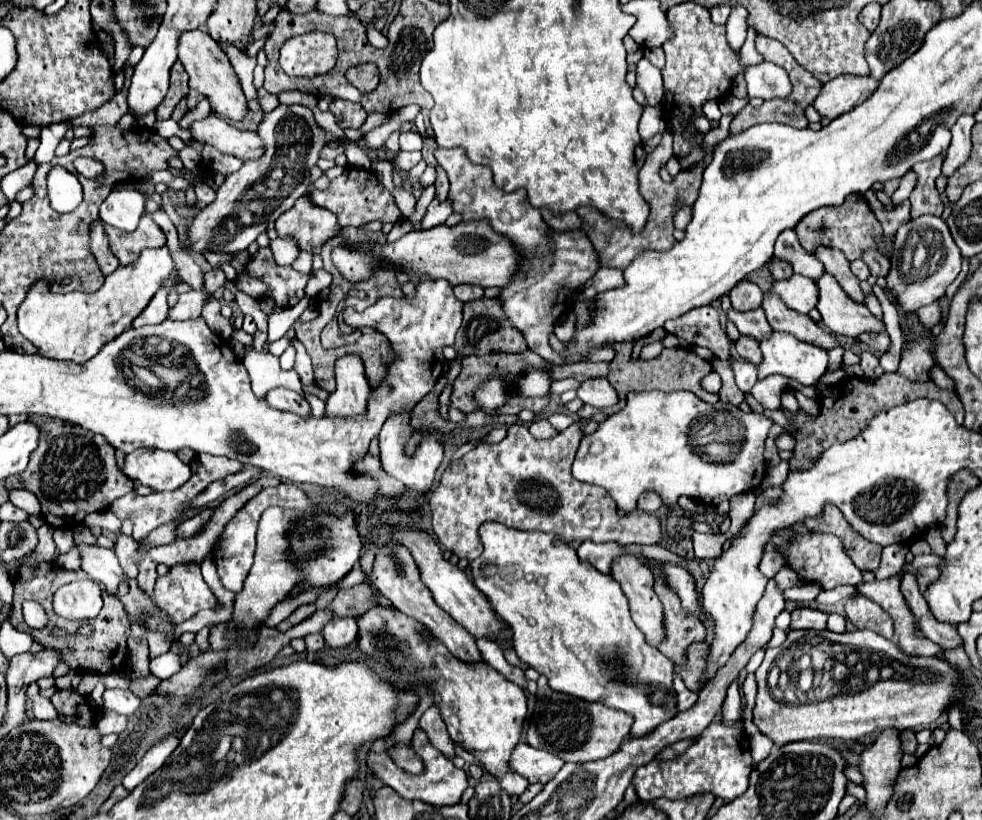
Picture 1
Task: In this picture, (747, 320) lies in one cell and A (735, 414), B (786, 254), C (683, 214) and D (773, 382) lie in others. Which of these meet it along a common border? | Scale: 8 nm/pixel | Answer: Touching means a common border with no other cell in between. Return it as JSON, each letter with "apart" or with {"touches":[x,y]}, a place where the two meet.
{"A":"apart","B":"apart","C":"apart","D":"apart"}

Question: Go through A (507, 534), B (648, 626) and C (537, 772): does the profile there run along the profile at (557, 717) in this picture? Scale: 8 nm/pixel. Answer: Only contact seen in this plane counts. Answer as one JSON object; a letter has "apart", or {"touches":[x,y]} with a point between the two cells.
{"A":{"touches":[599,703]},"B":"apart","C":{"touches":[545,750]}}

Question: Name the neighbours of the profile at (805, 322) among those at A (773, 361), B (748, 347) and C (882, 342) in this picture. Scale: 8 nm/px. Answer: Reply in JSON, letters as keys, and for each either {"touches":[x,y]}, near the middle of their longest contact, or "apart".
{"A":{"touches":[800,339]},"B":"apart","C":"apart"}

